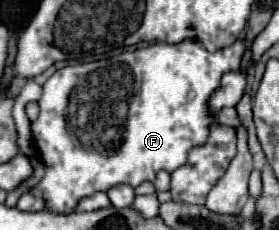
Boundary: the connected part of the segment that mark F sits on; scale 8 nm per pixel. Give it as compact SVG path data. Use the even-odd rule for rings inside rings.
M189 38L189 40L181 40L177 44L161 44L159 42L159 44L151 44L151 46L145 46L145 48L137 48L132 52L125 50L119 56L113 56L113 58L97 60L97 62L85 62L85 64L73 64L73 66L65 66L65 68L57 70L43 84L43 96L39 98L41 114L39 114L39 118L35 122L31 122L31 132L33 132L35 146L39 148L41 158L45 162L45 176L31 190L31 194L43 198L51 212L73 212L75 206L77 206L77 200L83 198L83 196L91 196L95 192L107 192L111 186L117 186L117 184L129 184L129 186L137 188L143 182L155 182L155 178L157 178L157 174L161 170L173 172L179 166L183 166L187 162L187 152L193 146L199 146L199 144L203 144L207 140L209 126L213 122L213 118L207 112L207 98L219 86L219 80L221 80L221 76L225 72L239 70L243 48L245 48L243 42L237 40L235 44L231 44L231 48L221 48L219 52L209 52L209 50L205 50L205 46L197 38Z

